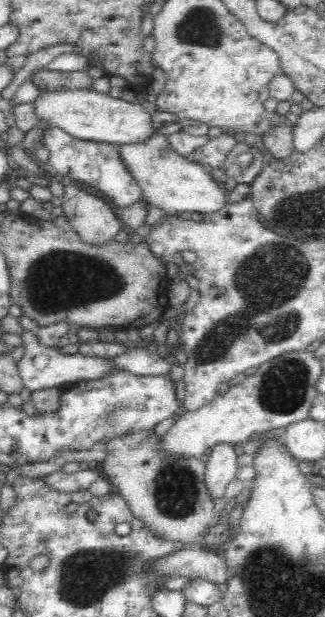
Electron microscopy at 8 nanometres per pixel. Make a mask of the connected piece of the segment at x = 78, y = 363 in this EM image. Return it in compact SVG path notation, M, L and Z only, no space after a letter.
M35 332L24 335L25 351L24 357L18 363L20 375L24 380L24 385L31 393L42 391L42 389L62 388L66 384L77 384L82 381L100 381L100 379L110 379L116 376L121 369L116 364L114 357L108 355L66 355L56 346L48 346L40 342L40 336Z

